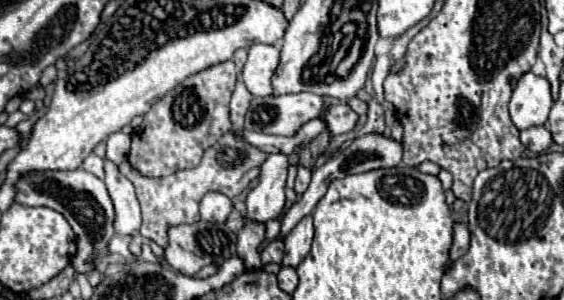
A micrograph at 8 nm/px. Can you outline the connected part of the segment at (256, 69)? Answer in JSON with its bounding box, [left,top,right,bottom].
[243,44,279,96]

